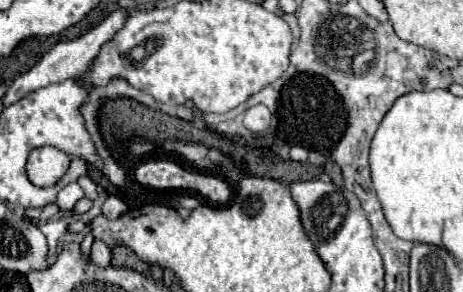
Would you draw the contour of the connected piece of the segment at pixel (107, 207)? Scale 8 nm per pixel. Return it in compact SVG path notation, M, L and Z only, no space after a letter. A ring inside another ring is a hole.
M110 195L110 197L104 201L102 213L104 213L108 219L116 219L116 217L120 217L124 211L126 211L126 205L124 205L124 201L118 199L118 197Z

